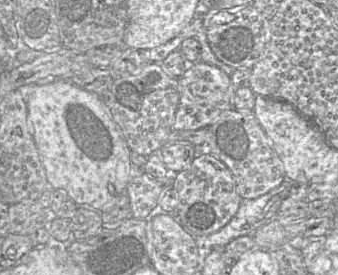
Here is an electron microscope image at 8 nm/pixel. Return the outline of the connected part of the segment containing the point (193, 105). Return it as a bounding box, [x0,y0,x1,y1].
[174,61,235,130]

